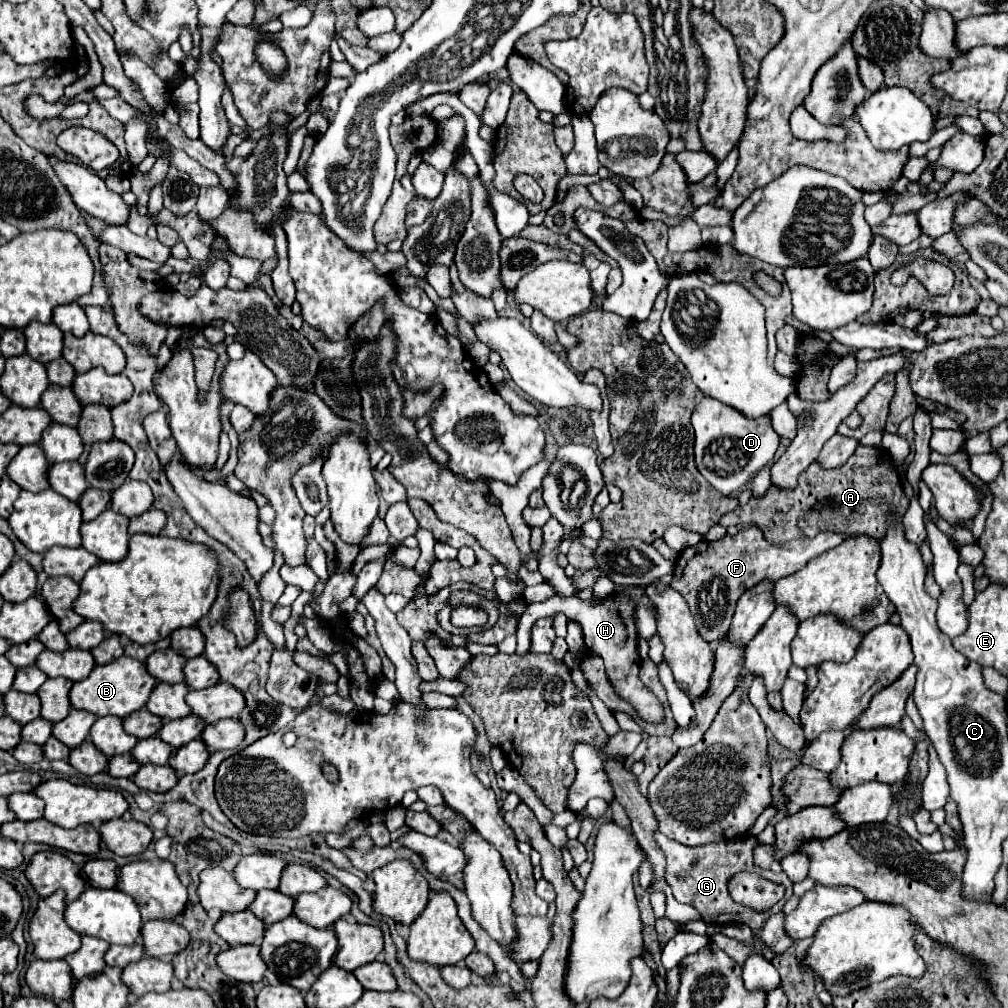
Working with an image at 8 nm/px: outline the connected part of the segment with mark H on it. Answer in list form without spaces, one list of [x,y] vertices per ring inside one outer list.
[[[553,596],[541,604],[535,604],[535,618],[545,618],[547,612],[551,612],[553,616],[557,612],[563,612],[569,620],[575,620],[581,624],[583,634],[585,634],[585,646],[591,652],[597,652],[603,660],[605,660],[605,674],[615,690],[615,694],[623,700],[627,700],[639,714],[639,718],[643,718],[645,722],[651,724],[659,724],[665,716],[665,706],[663,702],[657,700],[657,696],[643,686],[643,682],[639,680],[639,666],[641,666],[641,658],[637,654],[637,628],[635,628],[635,604],[627,598],[627,596],[609,596],[605,598],[601,604],[593,604],[591,600],[583,602],[579,598],[561,598],[561,596]]]

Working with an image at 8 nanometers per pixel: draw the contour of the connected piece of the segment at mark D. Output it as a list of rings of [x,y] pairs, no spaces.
[[[705,396],[697,404],[691,422],[695,428],[697,468],[715,490],[727,496],[743,490],[743,486],[755,476],[755,472],[759,472],[773,460],[779,446],[779,434],[771,428],[769,416],[747,420],[741,412],[709,396]]]

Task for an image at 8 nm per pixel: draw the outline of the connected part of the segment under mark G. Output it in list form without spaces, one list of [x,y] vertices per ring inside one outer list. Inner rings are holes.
[[[655,830],[655,842],[657,846],[663,850],[665,858],[667,858],[667,866],[665,866],[665,882],[671,886],[673,890],[673,896],[677,898],[677,902],[683,902],[683,904],[691,904],[695,906],[701,916],[713,924],[731,924],[731,922],[741,922],[741,924],[747,924],[751,930],[757,930],[761,928],[767,918],[771,914],[776,914],[782,911],[783,906],[787,900],[793,894],[793,882],[787,880],[787,876],[781,872],[781,874],[773,874],[769,870],[761,870],[753,864],[753,848],[755,848],[755,838],[747,838],[747,840],[731,840],[731,842],[717,842],[717,844],[707,844],[707,846],[695,846],[695,848],[689,848],[689,846],[683,846],[675,840],[669,840],[667,836],[663,836],[659,830]],[[693,860],[699,860],[695,866],[693,866]],[[737,872],[761,872],[763,878],[771,880],[771,882],[779,882],[785,886],[785,896],[781,900],[771,906],[769,910],[765,912],[757,912],[753,908],[747,908],[747,906],[739,906],[729,890],[727,890],[727,882],[729,878],[733,878]]]

